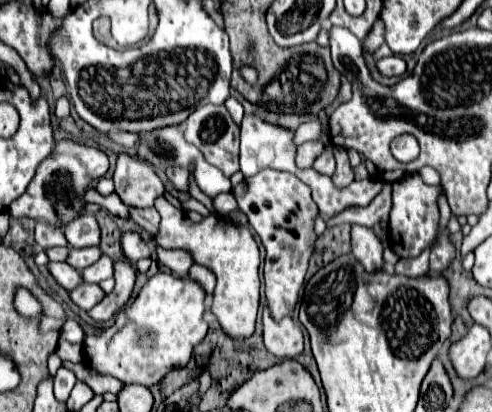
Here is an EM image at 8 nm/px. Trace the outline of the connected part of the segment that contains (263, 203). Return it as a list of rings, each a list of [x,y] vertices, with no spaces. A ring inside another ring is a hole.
[[[264,169],[254,177],[244,179],[232,189],[238,209],[246,213],[250,227],[262,239],[266,247],[264,261],[264,281],[266,281],[266,299],[274,319],[282,319],[290,315],[298,301],[298,291],[304,283],[304,275],[308,269],[310,255],[314,251],[314,243],[318,239],[314,231],[314,219],[318,215],[318,207],[310,197],[308,185],[304,185],[296,175]]]

